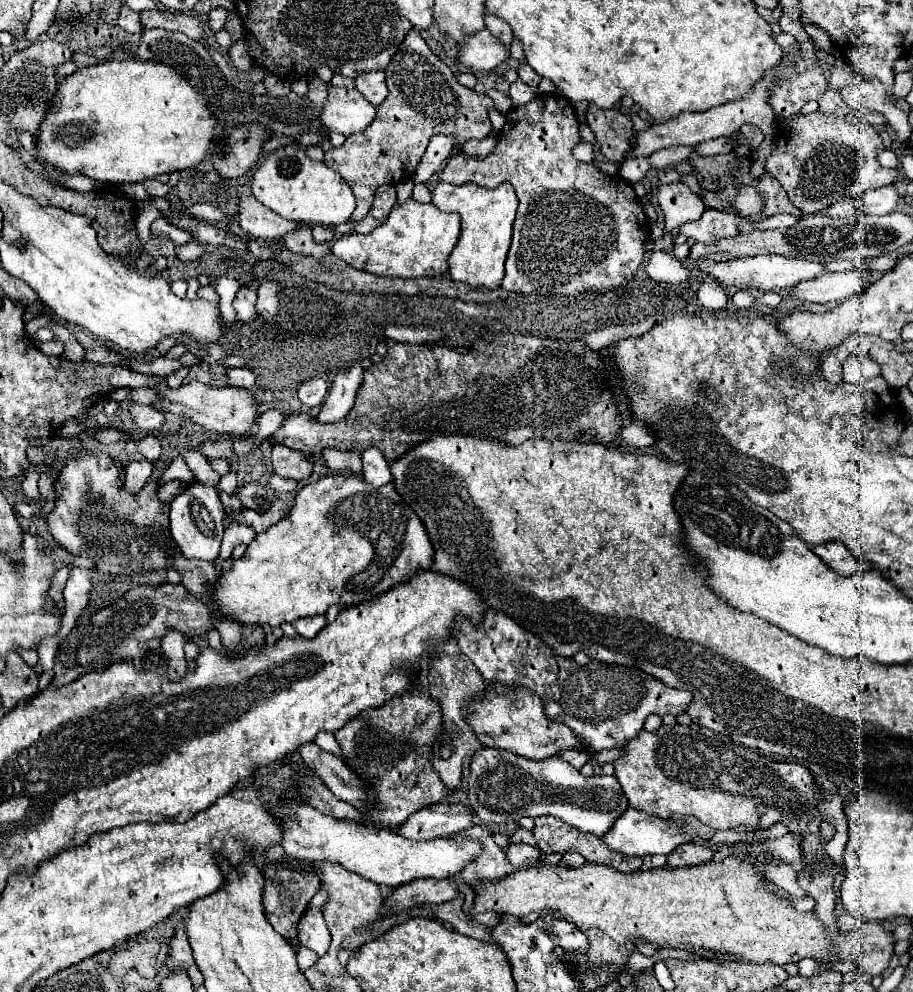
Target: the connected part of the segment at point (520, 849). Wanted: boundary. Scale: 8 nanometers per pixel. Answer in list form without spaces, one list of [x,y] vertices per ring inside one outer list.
[[[511,844],[505,854],[509,864],[513,864],[515,868],[529,868],[539,860],[541,850],[529,844]]]

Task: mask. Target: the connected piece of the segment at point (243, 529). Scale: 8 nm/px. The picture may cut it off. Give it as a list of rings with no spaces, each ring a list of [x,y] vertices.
[[[231,524],[231,526],[225,530],[223,544],[221,544],[221,556],[219,556],[219,560],[215,562],[215,566],[221,568],[221,562],[231,556],[231,552],[233,552],[235,546],[239,546],[239,544],[249,546],[255,536],[257,536],[257,532],[251,530],[249,526],[245,526],[245,524],[235,524],[235,526],[233,526],[233,524]]]

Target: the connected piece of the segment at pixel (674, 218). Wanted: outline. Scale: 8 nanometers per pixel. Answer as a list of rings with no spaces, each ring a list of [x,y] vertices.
[[[683,182],[659,186],[657,202],[665,214],[665,228],[669,232],[685,222],[697,220],[705,212],[701,198],[695,192],[691,192]]]

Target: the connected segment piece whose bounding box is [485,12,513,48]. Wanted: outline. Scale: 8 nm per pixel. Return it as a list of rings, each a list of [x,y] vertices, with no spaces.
[[[485,14],[485,26],[487,30],[497,36],[499,40],[505,42],[505,46],[509,48],[511,46],[511,40],[513,40],[513,34],[511,34],[511,26],[507,26],[507,22],[503,22],[503,18],[499,16],[493,16],[493,14]]]

